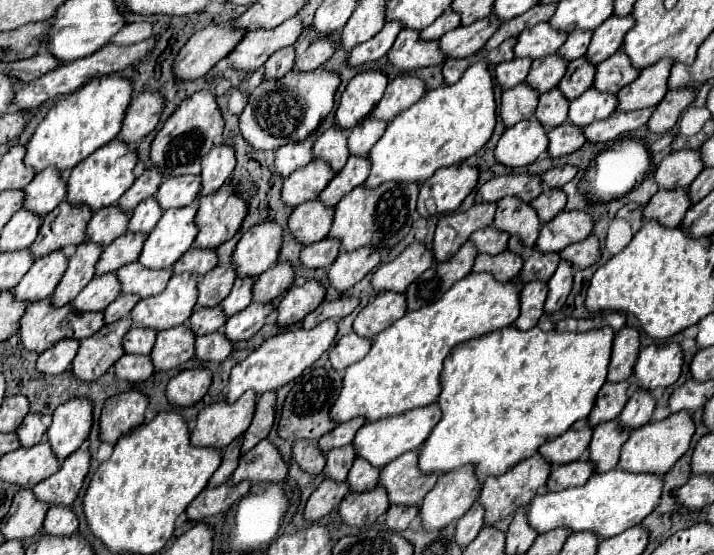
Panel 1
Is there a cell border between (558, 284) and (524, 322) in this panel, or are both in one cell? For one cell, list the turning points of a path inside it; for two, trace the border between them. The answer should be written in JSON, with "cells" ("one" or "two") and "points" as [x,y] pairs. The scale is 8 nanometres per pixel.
{"cells":"two","points":[[544,313],[544,305],[549,291],[547,282]]}

